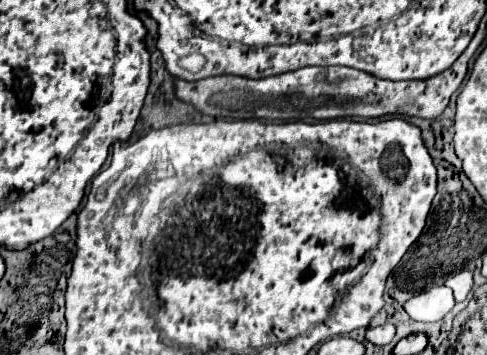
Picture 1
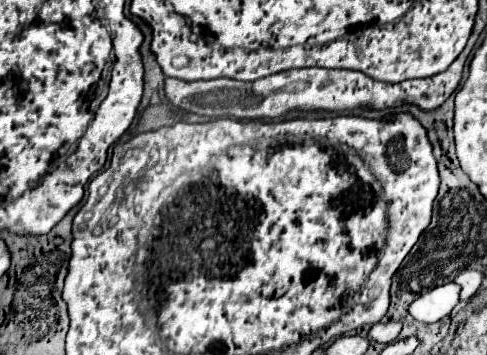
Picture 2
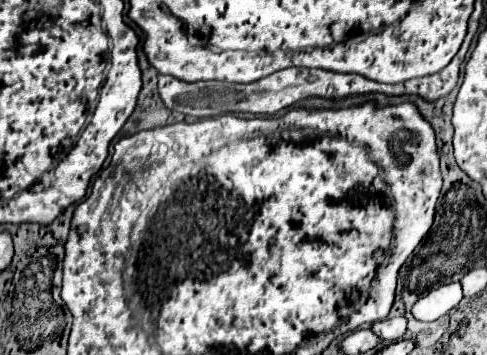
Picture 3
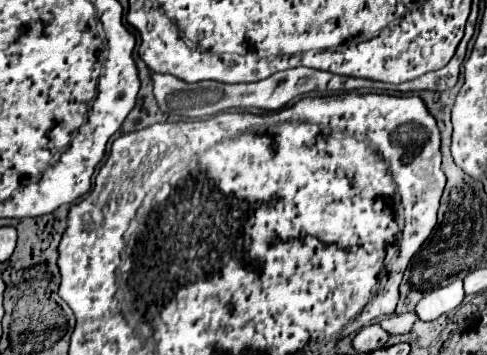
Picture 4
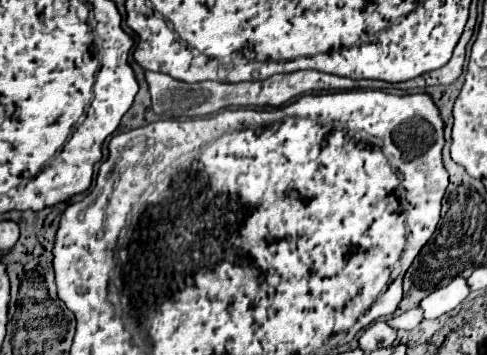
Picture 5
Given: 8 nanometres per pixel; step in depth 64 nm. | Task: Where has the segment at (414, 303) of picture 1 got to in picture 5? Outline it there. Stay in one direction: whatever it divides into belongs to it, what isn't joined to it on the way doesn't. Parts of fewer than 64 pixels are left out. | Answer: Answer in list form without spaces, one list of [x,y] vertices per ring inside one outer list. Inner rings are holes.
[[[456,276],[448,286],[430,292],[420,302],[424,318],[430,320],[430,318],[438,318],[438,316],[442,316],[446,312],[456,310],[466,300],[468,294],[470,294],[470,288],[466,284],[466,278],[464,276]]]

